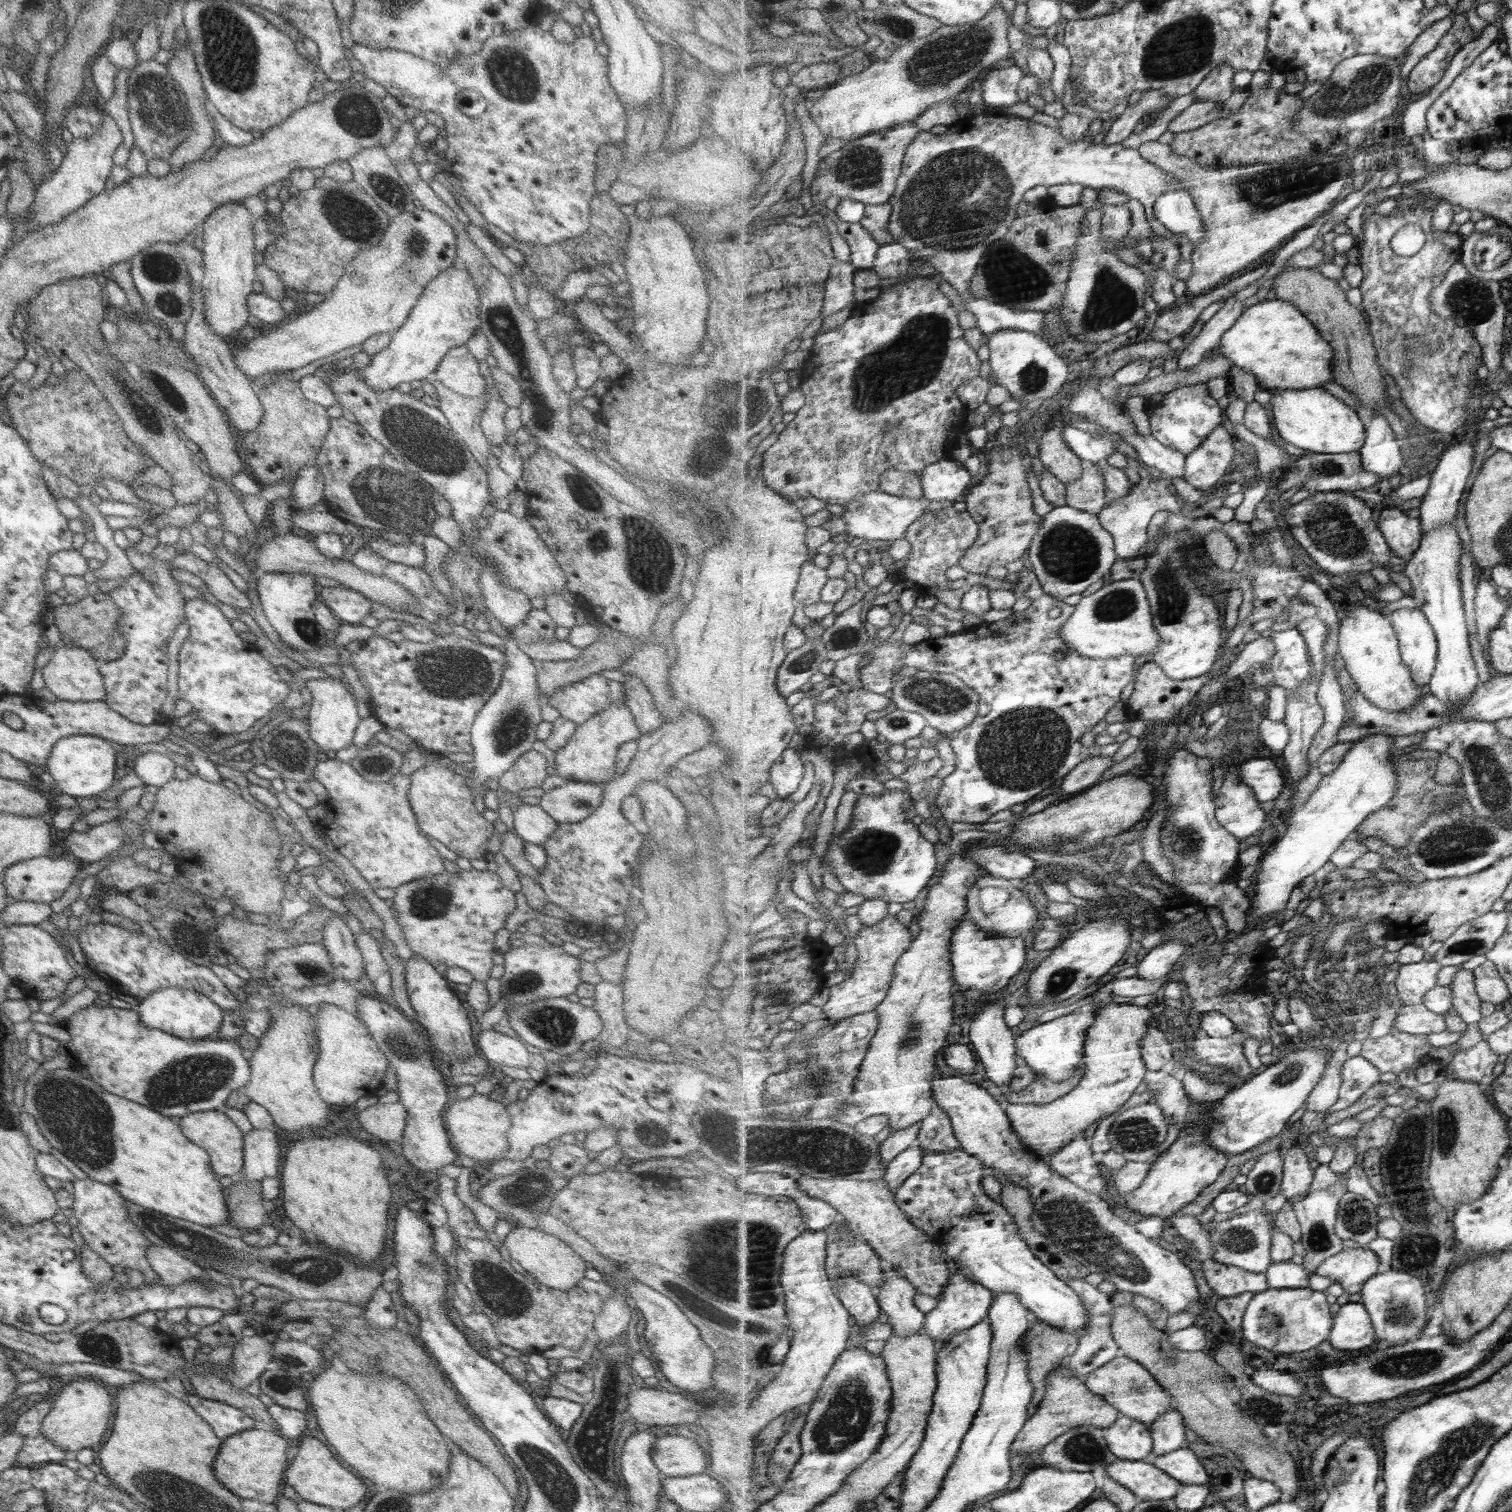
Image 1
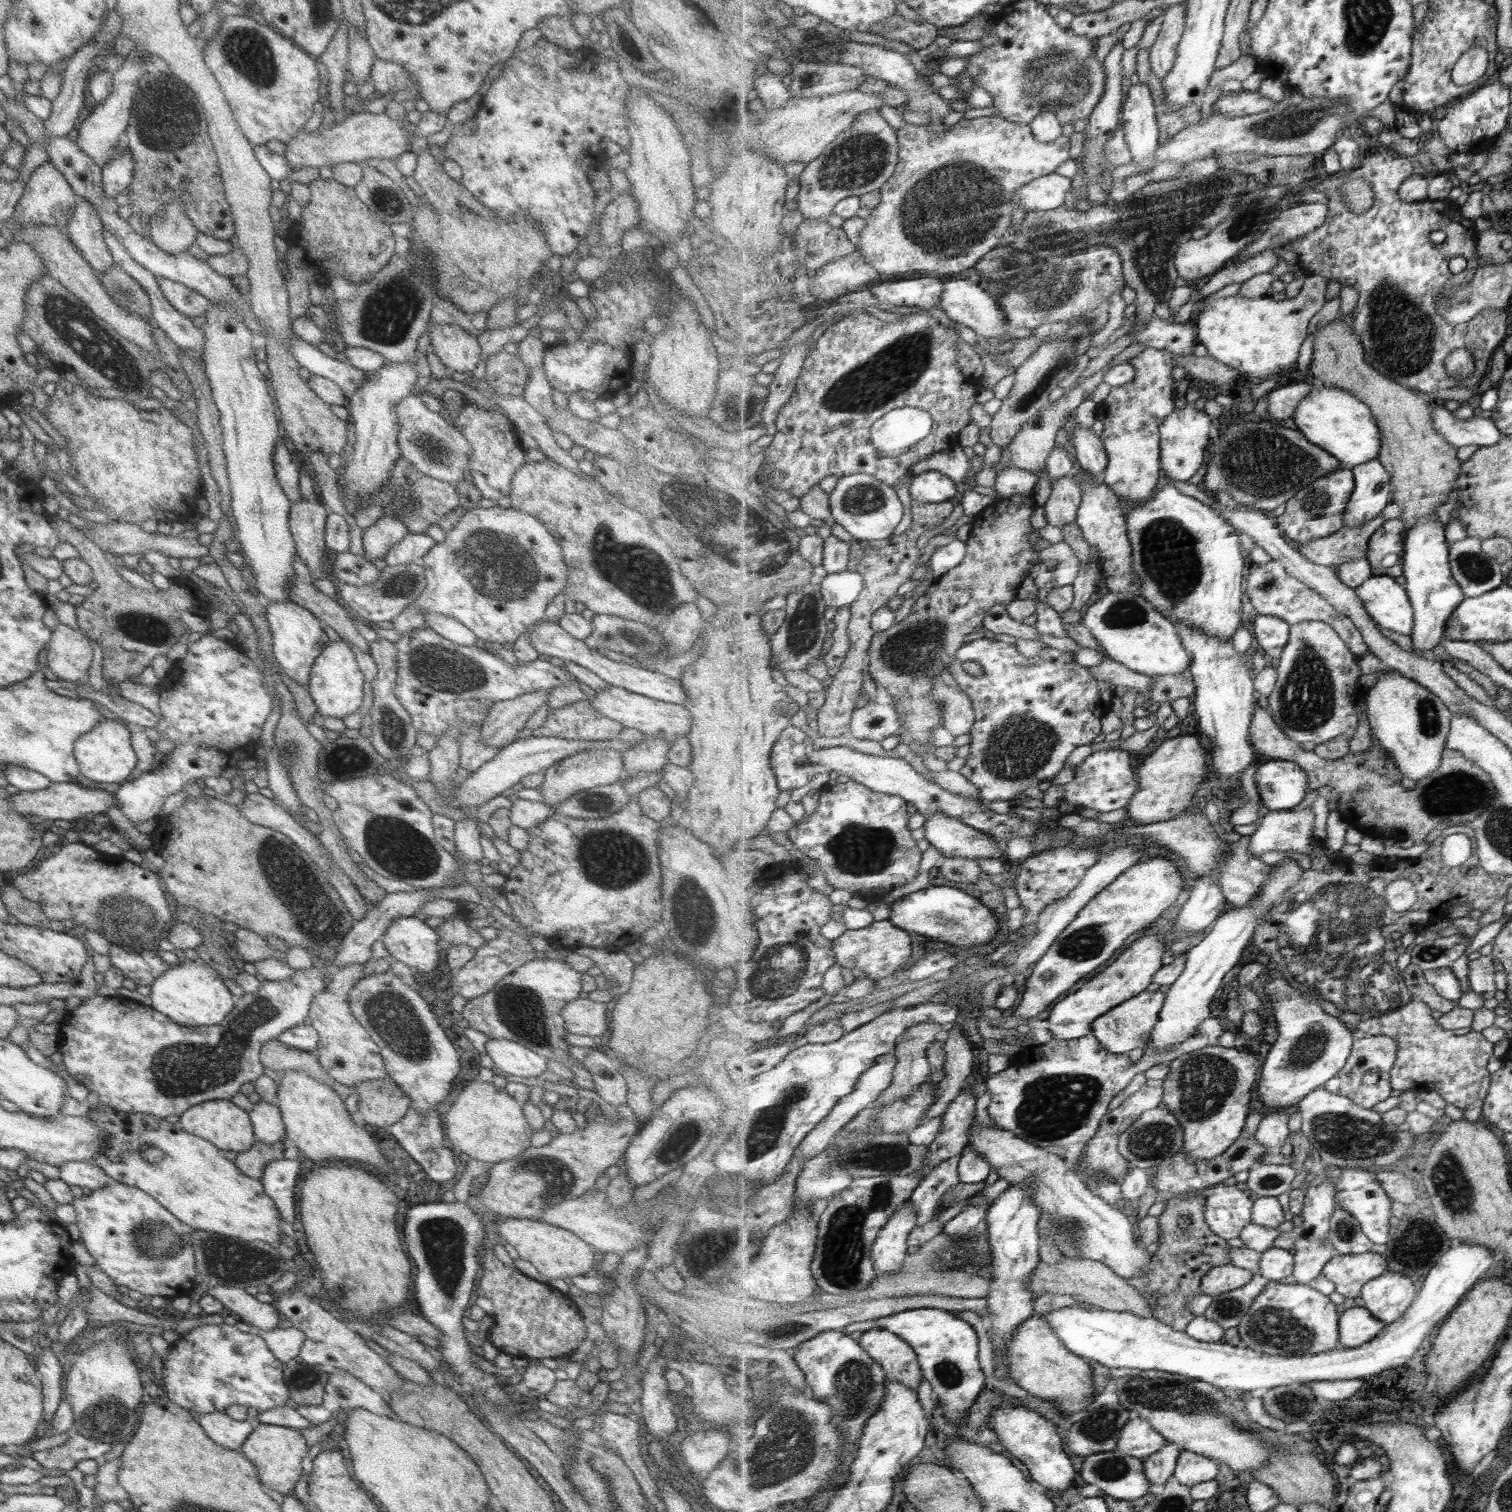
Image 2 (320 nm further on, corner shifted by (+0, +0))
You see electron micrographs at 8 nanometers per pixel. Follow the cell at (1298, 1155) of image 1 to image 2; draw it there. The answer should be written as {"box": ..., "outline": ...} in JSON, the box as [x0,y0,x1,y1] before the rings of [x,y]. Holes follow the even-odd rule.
{"box":[1255,1110,1291,1152],"outline":[[[1285,1110],[1265,1114],[1255,1134],[1261,1146],[1265,1146],[1270,1152],[1278,1152],[1291,1138],[1289,1114]]]}

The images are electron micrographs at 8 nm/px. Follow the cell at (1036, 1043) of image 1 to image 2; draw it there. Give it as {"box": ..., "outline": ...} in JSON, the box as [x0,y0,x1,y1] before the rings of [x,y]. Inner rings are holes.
{"box":[1047,929,1168,1040],"outline":[[[1145,929],[1144,935],[1127,950],[1124,950],[1116,961],[1091,978],[1078,991],[1054,1004],[1047,1018],[1048,1030],[1053,1038],[1075,1040],[1093,1033],[1095,1020],[1127,1000],[1131,1000],[1134,996],[1141,994],[1153,984],[1155,976],[1162,967],[1161,958],[1166,952],[1168,952],[1168,946],[1163,941],[1163,934],[1157,930]]]}

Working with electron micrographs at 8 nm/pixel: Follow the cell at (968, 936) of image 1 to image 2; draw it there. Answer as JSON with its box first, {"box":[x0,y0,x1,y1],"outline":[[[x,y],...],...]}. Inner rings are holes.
{"box":[889,886,999,948],"outline":[[[933,886],[909,893],[889,905],[890,921],[906,930],[935,941],[948,942],[957,948],[975,948],[999,932],[999,919],[993,909],[960,888]]]}

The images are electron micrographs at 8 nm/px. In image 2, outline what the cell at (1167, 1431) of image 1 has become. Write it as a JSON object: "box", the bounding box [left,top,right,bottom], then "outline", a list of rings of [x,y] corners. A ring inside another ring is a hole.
{"box":[1144,1443,1182,1486],"outline":[[[1170,1443],[1161,1451],[1145,1459],[1144,1468],[1151,1484],[1165,1486],[1167,1481],[1173,1478],[1182,1451],[1176,1444]]]}

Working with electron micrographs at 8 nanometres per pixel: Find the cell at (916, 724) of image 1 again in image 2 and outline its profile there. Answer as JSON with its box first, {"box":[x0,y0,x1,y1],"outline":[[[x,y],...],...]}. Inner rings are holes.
{"box":[851,703,902,744],"outline":[[[868,703],[852,716],[851,735],[862,740],[874,740],[883,744],[889,736],[902,733],[900,710],[893,704]]]}

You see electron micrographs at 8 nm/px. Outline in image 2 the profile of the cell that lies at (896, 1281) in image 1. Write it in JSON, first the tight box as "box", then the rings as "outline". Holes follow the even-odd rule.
{"box":[872,1199,918,1274],"outline":[[[911,1199],[890,1216],[872,1249],[872,1259],[883,1274],[897,1272],[903,1266],[909,1236],[917,1225],[918,1214]]]}

